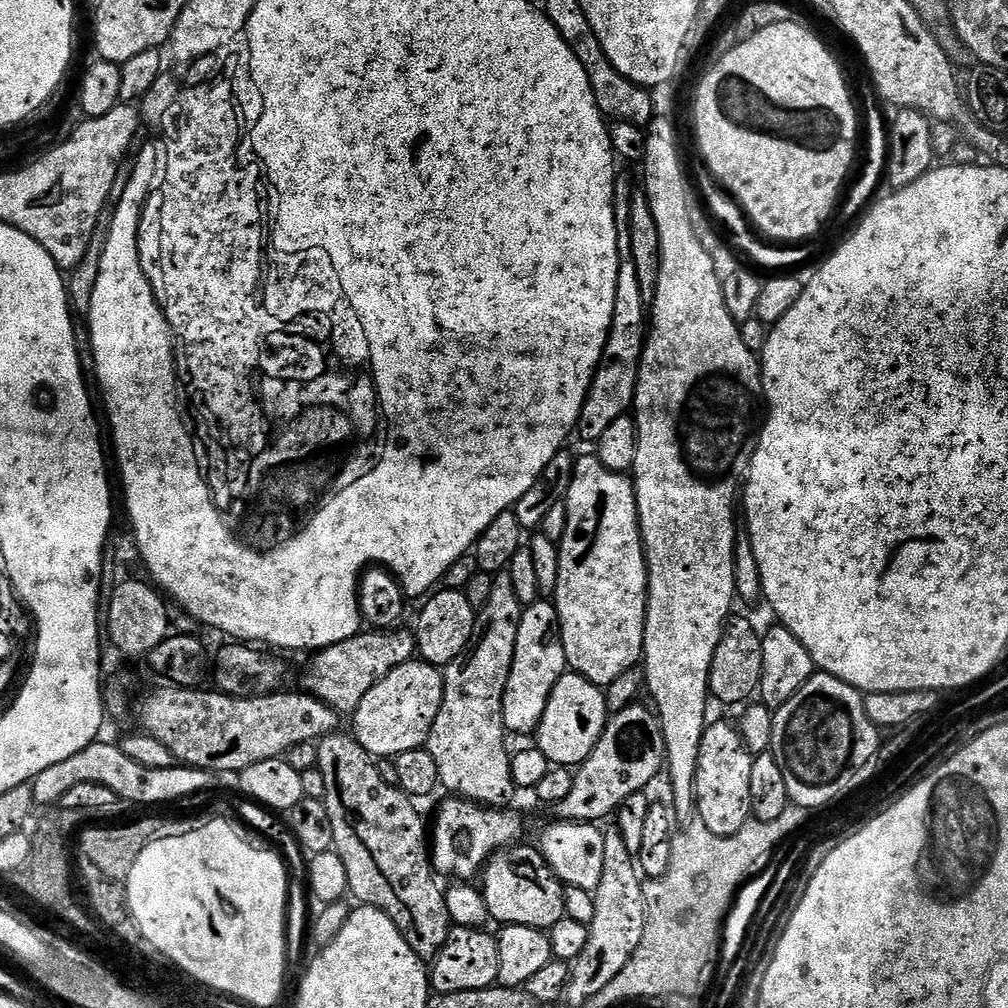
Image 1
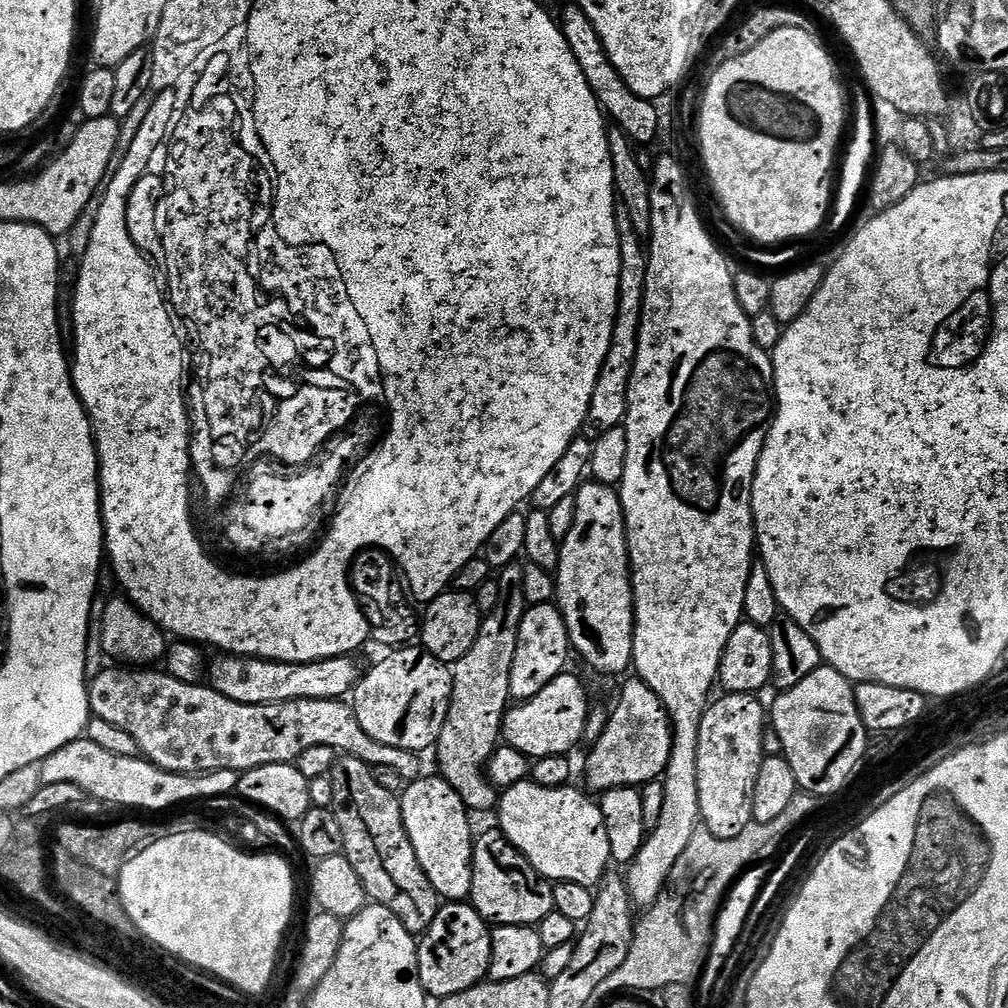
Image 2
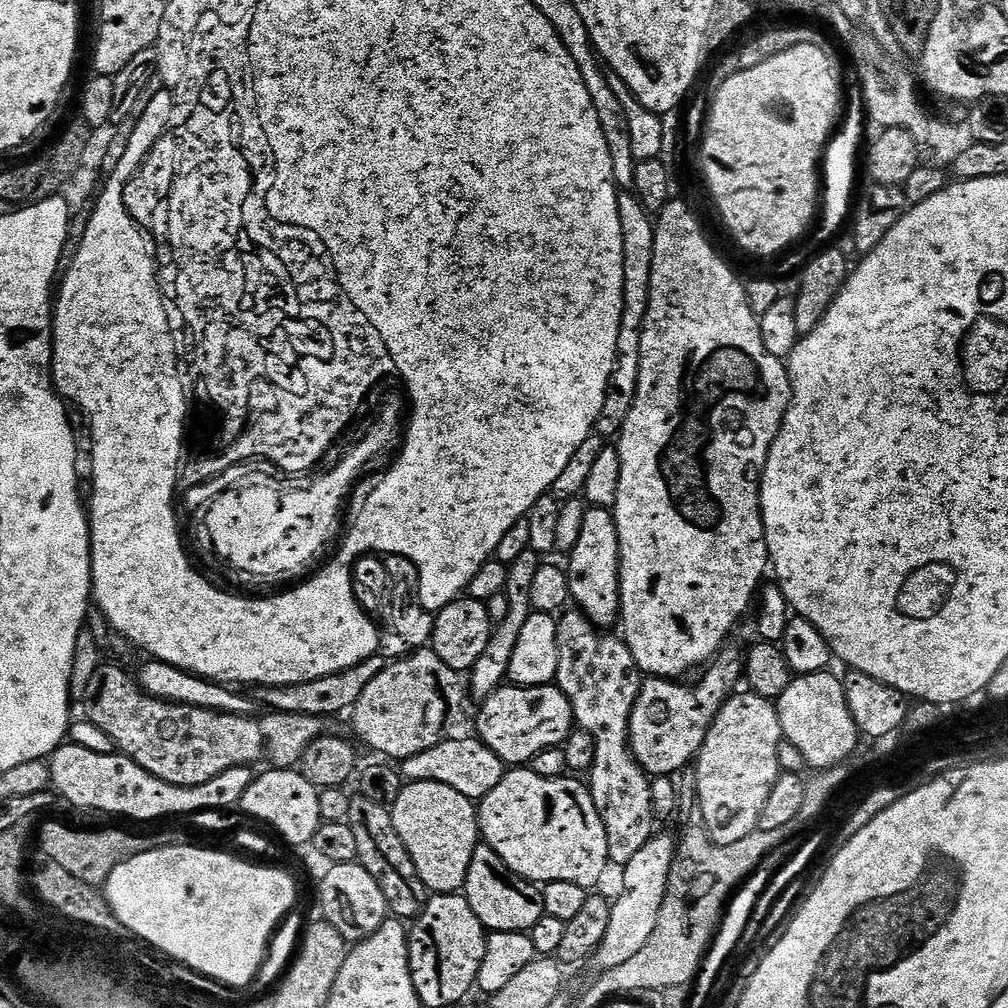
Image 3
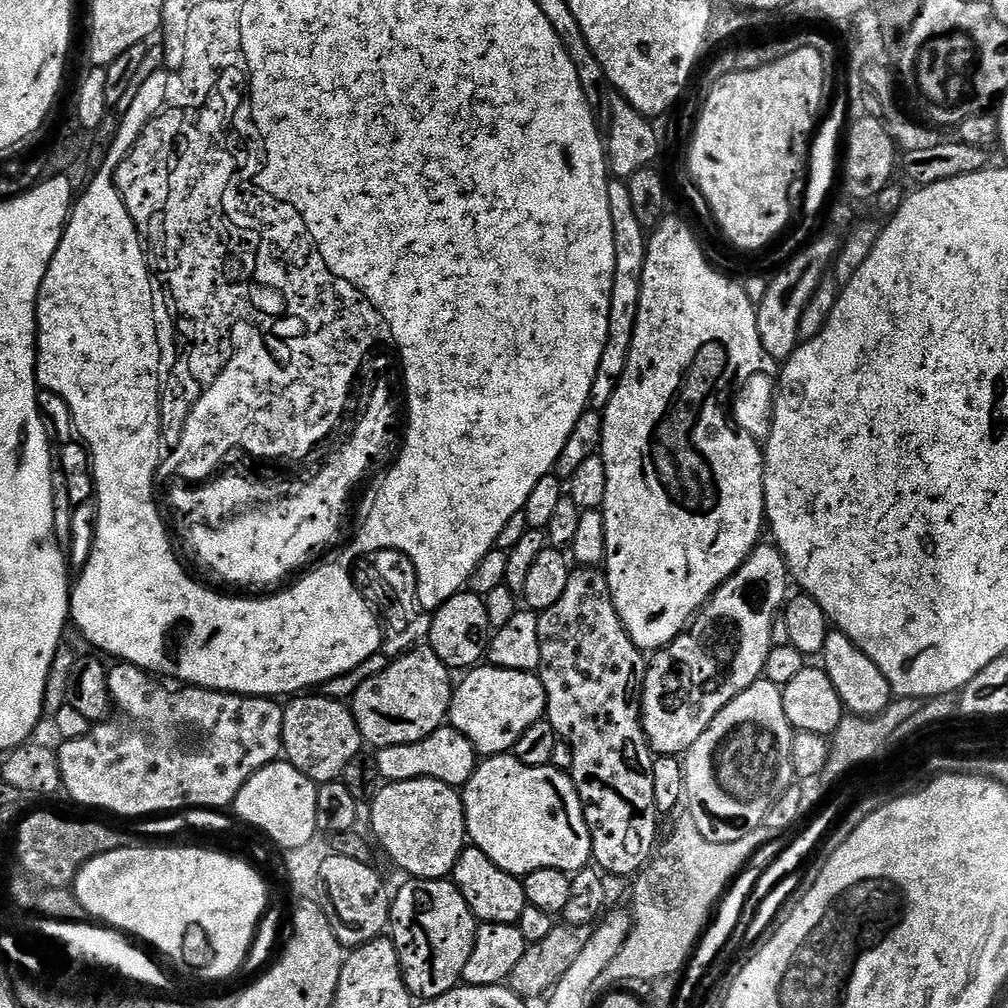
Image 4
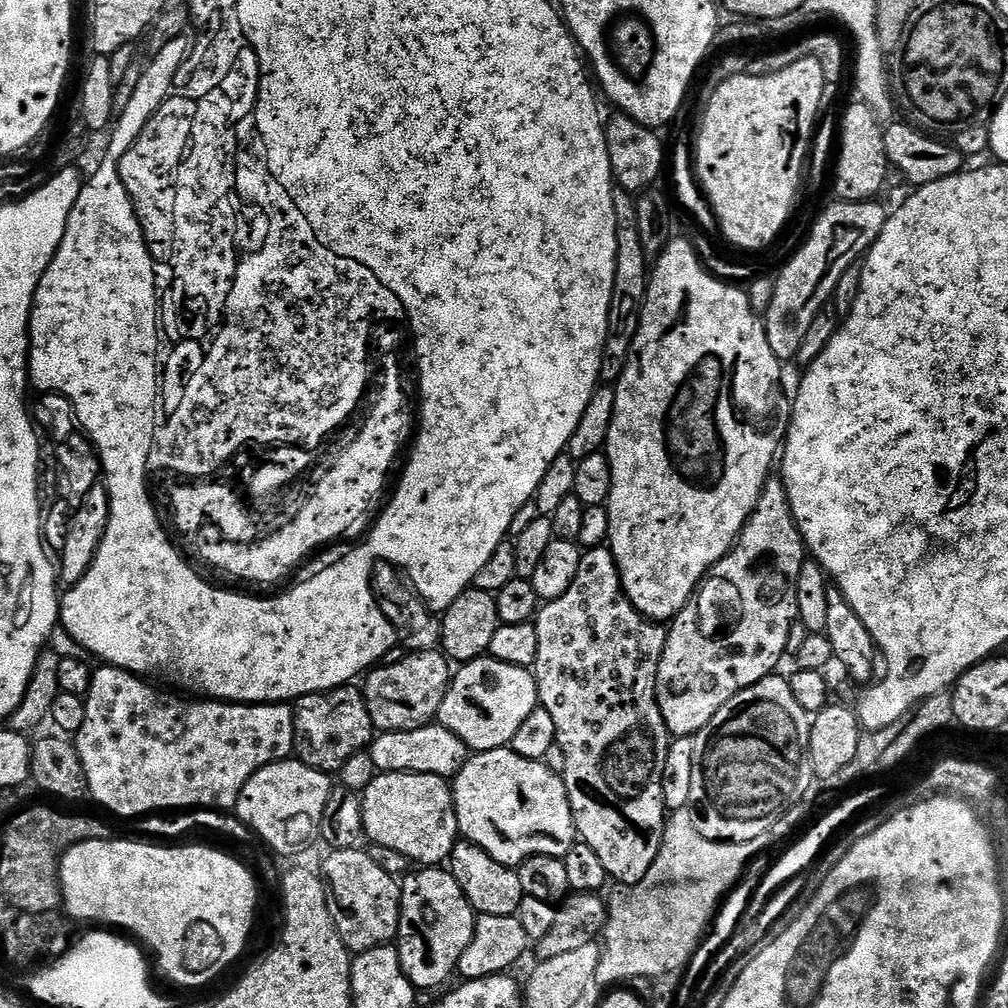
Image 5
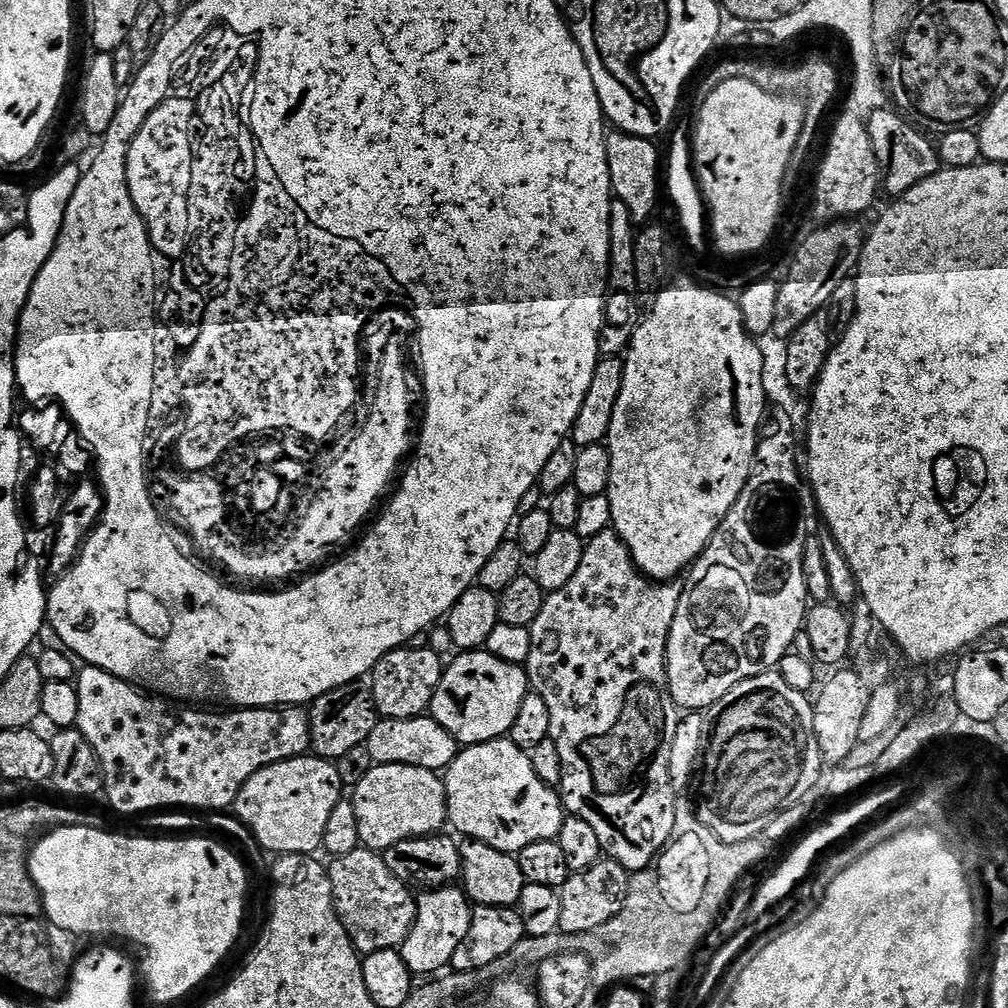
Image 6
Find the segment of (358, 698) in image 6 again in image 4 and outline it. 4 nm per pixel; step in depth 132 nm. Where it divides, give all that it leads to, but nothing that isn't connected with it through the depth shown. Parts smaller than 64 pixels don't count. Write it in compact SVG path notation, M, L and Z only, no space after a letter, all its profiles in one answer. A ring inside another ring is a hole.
M297 694L284 704L282 756L318 786L343 777L346 766L365 747L351 707L343 700L323 694Z

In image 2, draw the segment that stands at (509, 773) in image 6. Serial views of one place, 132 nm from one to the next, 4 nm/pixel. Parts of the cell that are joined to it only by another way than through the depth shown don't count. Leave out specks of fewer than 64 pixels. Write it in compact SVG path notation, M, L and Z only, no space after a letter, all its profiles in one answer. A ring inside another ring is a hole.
M531 778L518 782L503 789L499 797L498 827L545 880L578 882L578 886L595 889L609 871L610 837L606 835L599 803L584 792L579 792L576 786L538 786Z

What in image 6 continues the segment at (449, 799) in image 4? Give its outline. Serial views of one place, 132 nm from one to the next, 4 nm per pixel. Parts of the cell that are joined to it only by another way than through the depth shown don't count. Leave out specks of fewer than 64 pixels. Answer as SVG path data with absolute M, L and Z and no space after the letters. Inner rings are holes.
M377 764L351 789L350 799L354 814L358 817L358 834L360 843L365 848L383 850L403 840L419 836L434 836L441 831L440 827L448 824L448 799L444 793L443 779L437 773L418 766L401 764Z

